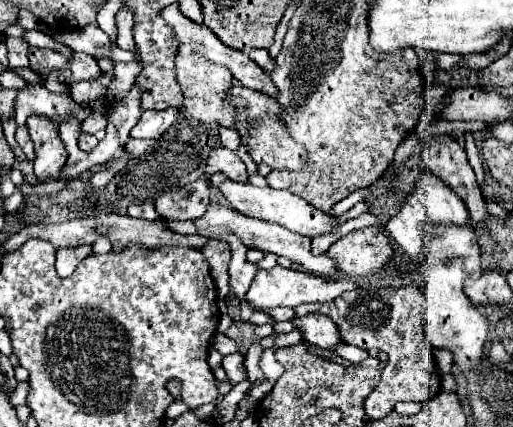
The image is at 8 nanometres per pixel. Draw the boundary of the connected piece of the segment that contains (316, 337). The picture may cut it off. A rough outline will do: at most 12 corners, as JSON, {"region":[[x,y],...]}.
{"region":[[322,314],[294,316],[308,344],[334,348],[338,328]]}

